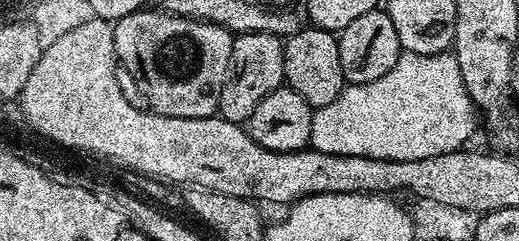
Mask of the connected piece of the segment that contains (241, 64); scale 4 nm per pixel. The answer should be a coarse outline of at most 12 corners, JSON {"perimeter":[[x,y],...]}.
{"perimeter":[[238,34],[219,113],[247,123],[285,85],[279,34]]}

